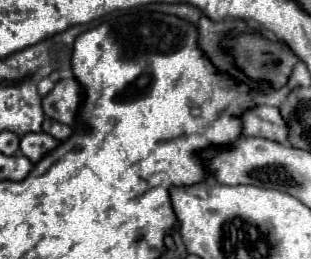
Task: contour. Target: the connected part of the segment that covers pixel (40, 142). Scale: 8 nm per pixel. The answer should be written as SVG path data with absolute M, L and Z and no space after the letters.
M26 133L20 139L20 151L24 157L28 157L32 163L38 163L38 159L54 149L58 145L58 141L54 137L50 137L48 133Z

